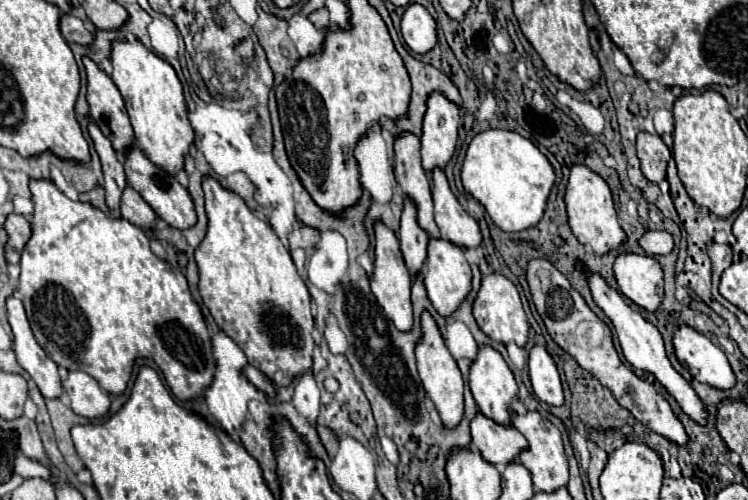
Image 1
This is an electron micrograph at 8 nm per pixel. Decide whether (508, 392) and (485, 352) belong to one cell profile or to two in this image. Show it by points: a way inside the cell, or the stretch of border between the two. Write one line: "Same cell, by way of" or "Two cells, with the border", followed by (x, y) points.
Same cell, by way of (509, 386)

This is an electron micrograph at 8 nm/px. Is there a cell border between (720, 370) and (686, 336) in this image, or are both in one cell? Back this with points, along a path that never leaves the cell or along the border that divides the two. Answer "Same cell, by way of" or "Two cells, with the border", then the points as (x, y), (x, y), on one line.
Same cell, by way of (702, 351)

